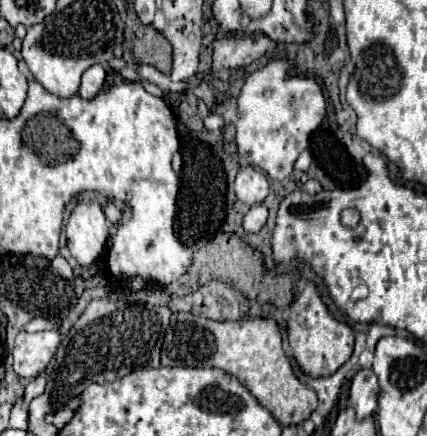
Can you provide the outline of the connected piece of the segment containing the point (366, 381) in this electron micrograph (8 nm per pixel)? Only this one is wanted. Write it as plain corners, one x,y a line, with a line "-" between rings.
359,370
351,380
351,392
349,392
349,402
355,408
359,420
375,414
377,396
379,396
379,384
373,370

